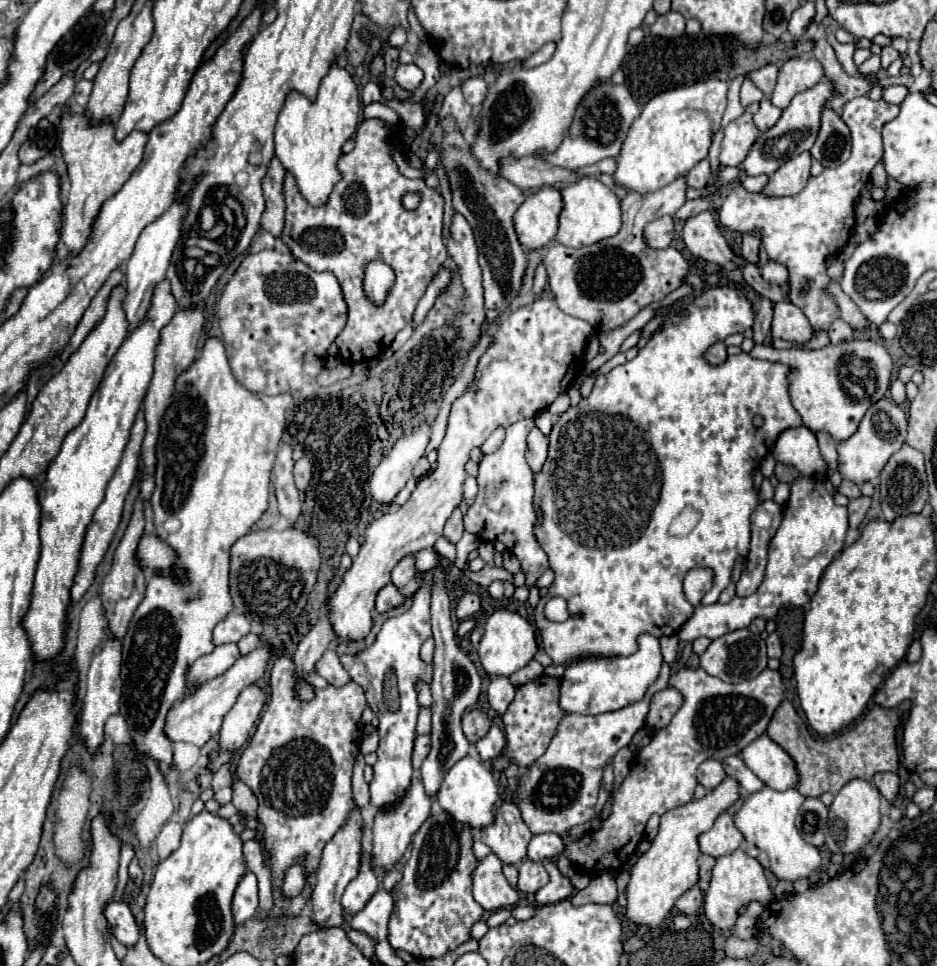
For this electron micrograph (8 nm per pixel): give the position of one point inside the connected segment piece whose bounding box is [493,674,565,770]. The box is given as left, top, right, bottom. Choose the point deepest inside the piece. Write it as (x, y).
(531, 719)

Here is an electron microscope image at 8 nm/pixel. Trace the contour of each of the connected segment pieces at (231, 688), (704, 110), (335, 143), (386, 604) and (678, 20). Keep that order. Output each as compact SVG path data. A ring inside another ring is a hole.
M261 646L257 650L253 650L251 654L247 656L241 656L231 668L229 672L209 680L207 684L203 684L201 688L197 688L195 692L191 692L187 698L183 698L181 702L177 702L169 712L167 712L167 718L165 718L165 736L171 740L171 742L191 742L195 746L203 746L207 740L211 740L219 728L221 728L221 722L225 718L225 714L233 708L239 692L249 686L249 684L255 684L263 674L265 674L265 668L267 668L267 660L269 660L269 654L271 650L267 646Z
M705 80L653 96L643 106L641 116L631 124L621 152L615 158L615 184L623 186L627 192L649 194L683 176L689 170L689 162L693 166L703 160L721 124L727 106L727 88L729 84L723 80Z
M337 62L331 64L329 72L321 80L315 100L309 100L297 90L291 90L287 94L275 126L275 156L281 160L283 168L295 176L297 186L301 194L309 200L309 204L325 204L333 186L337 184L337 180L341 180L335 164L341 156L343 144L357 130L359 110L361 100L357 84L353 76Z
M387 584L377 592L377 600L375 600L377 612L387 612L399 604L403 604L403 596L397 588L393 588L393 584Z
M667 12L663 16L657 16L655 24L651 26L651 34L655 36L681 36L685 32L685 18L679 12Z

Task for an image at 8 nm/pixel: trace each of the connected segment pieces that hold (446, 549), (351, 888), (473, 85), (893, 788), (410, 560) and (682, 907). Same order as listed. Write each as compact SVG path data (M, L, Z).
M439 538L437 544L435 544L435 548L437 548L437 552L439 552L443 558L447 558L449 562L455 562L455 546L453 546L449 540Z
M361 852L361 868L355 880L351 880L343 892L343 908L345 908L345 916L347 920L357 914L367 902L369 898L377 892L379 880L377 880L377 870L373 868L373 856L371 852Z
M473 76L469 78L463 86L463 92L465 92L465 100L469 100L471 106L479 108L487 96L487 82L483 76Z
M879 772L873 776L873 784L883 794L883 798L887 798L889 802L895 800L895 796L899 792L899 782L901 780L899 780L897 772Z
M409 554L409 556L405 556L395 568L393 568L393 572L391 572L391 582L401 590L411 578L415 578L415 558Z
M693 886L683 896L679 896L675 908L683 914L695 914L701 908L701 904L703 904L703 894L701 894L699 886Z

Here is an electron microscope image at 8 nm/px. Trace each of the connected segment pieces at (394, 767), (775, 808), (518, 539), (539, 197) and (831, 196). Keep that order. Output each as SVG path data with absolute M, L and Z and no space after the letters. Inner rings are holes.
M421 580L419 590L413 594L413 602L407 612L399 616L391 616L383 622L375 642L355 656L343 654L341 664L349 672L349 676L365 690L367 704L373 714L379 718L379 748L377 762L373 764L373 780L369 782L371 804L383 808L385 804L393 804L405 788L411 784L413 768L411 768L411 752L415 740L415 722L417 722L417 690L415 680L427 678L433 668L419 658L421 644L431 636L431 614L429 614L429 596L431 590L425 580Z
M763 784L761 790L749 794L743 800L743 806L733 816L735 826L745 836L745 840L753 842L759 850L765 850L769 854L771 872L779 880L795 882L797 878L807 878L811 872L821 868L819 850L815 846L807 844L795 828L795 818L797 818L797 812L799 812L803 800L805 800L805 796L801 796L795 788L777 792L777 790L769 788L767 784Z
M531 418L511 424L507 428L503 444L493 454L483 456L483 460L479 462L479 474L477 474L477 484L483 486L483 492L477 494L477 498L473 500L473 504L469 506L469 510L463 516L463 526L467 532L475 534L479 540L485 540L485 542L499 540L505 544L505 548L509 552L513 552L517 556L517 560L521 562L521 570L525 572L527 588L535 586L537 578L549 568L545 552L541 550L537 540L533 540L533 524L537 520L537 516L533 512L533 472L531 472L529 464L525 462L525 450L527 450L525 438L533 426L535 424ZM487 482L505 482L501 486L501 490L497 492L497 506L489 504L485 498Z
M541 188L517 208L513 226L525 250L537 250L549 244L557 234L561 212L561 194L555 188Z
M857 96L843 106L843 122L851 128L853 152L851 158L835 168L823 170L819 176L811 176L807 186L795 196L765 196L745 190L735 184L721 206L721 224L737 230L751 232L761 228L763 248L771 260L781 260L789 268L789 302L793 302L809 318L813 330L827 330L839 318L839 306L835 296L827 292L831 278L825 274L829 258L837 256L849 242L855 228L855 204L861 188L869 182L873 166L883 158L881 128L885 122L899 114L897 104L885 100L873 102L869 96ZM809 282L809 294L799 296L799 286Z

